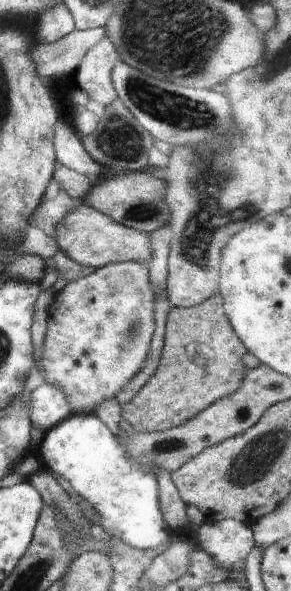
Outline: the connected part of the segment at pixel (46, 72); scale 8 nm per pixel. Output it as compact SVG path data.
M94 27L80 31L74 29L56 44L36 44L32 46L36 68L41 79L58 80L73 77L84 55L102 39L108 38L106 27Z

